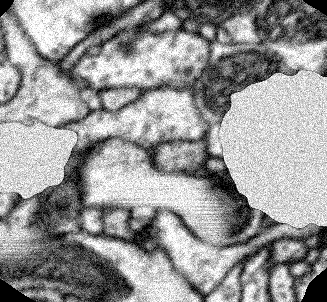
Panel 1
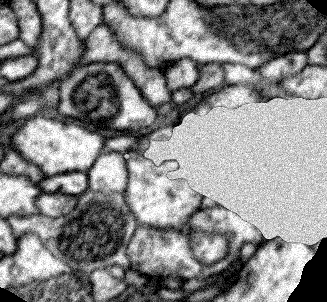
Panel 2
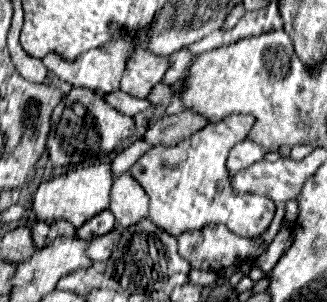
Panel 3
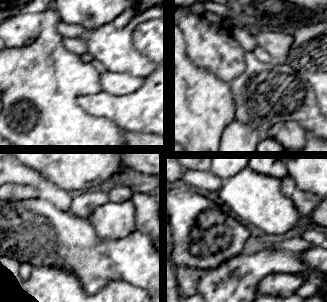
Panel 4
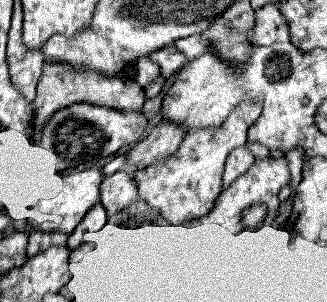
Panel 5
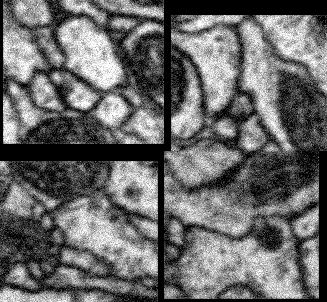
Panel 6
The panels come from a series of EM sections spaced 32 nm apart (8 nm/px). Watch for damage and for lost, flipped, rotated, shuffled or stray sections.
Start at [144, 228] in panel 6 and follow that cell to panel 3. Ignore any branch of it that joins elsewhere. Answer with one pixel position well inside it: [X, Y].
[247, 154]

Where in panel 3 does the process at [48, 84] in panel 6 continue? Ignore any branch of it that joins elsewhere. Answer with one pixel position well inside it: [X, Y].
[100, 249]

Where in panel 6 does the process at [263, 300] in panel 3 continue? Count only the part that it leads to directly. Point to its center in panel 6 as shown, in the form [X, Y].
[18, 276]

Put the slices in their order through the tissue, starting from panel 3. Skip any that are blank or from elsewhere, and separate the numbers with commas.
3, 4, 2, 5, 1, 6

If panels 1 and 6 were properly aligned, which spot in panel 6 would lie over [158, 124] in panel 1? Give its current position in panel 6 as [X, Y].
[144, 185]

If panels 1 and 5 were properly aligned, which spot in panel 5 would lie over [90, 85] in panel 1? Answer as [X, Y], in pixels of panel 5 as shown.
[264, 161]

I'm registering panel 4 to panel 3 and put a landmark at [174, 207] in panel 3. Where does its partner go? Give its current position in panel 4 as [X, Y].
[214, 101]

